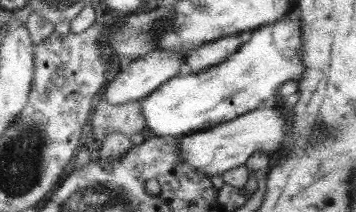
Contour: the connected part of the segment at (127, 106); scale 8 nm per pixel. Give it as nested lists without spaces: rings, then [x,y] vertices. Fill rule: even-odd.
[[[101,99],[89,120],[93,137],[101,141],[111,133],[121,133],[125,137],[134,133],[145,133],[145,121],[141,115],[140,102],[142,99],[129,100],[121,105],[111,105]]]

